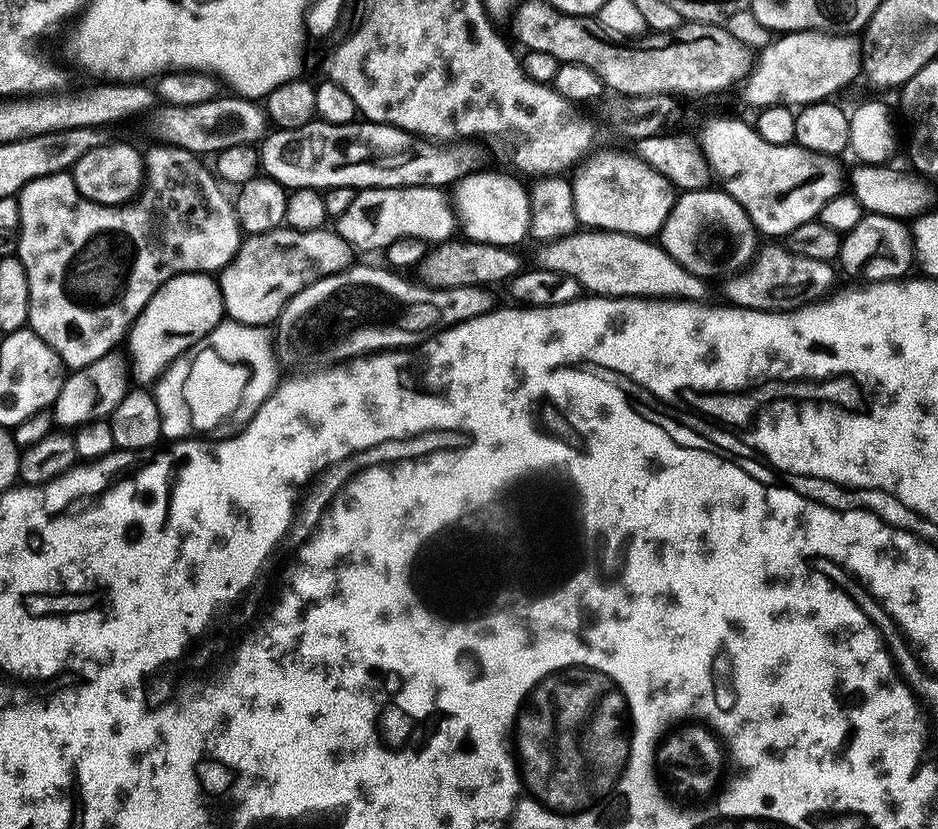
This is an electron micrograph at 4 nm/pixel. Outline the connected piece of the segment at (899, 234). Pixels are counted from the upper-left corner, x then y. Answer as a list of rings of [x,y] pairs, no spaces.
[[[864,215],[854,230],[843,233],[838,264],[844,267],[846,275],[861,276],[859,279],[864,282],[907,277],[914,268],[914,241],[909,225],[895,216]]]

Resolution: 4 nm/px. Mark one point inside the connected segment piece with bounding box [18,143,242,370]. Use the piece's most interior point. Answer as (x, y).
(92, 267)

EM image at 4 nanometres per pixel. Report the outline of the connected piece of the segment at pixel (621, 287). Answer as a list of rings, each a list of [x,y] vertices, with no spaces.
[[[577,230],[557,240],[541,243],[535,267],[558,270],[579,282],[581,289],[597,296],[647,296],[703,301],[705,281],[674,262],[659,243],[621,232]]]

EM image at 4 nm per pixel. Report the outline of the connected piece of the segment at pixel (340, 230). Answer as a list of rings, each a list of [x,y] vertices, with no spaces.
[[[406,186],[405,188],[362,188],[359,189],[346,209],[346,214],[335,217],[334,231],[353,249],[364,252],[376,252],[388,248],[390,242],[398,242],[398,238],[418,238],[429,242],[447,241],[457,231],[458,221],[449,197],[439,188],[423,188],[422,186]]]

